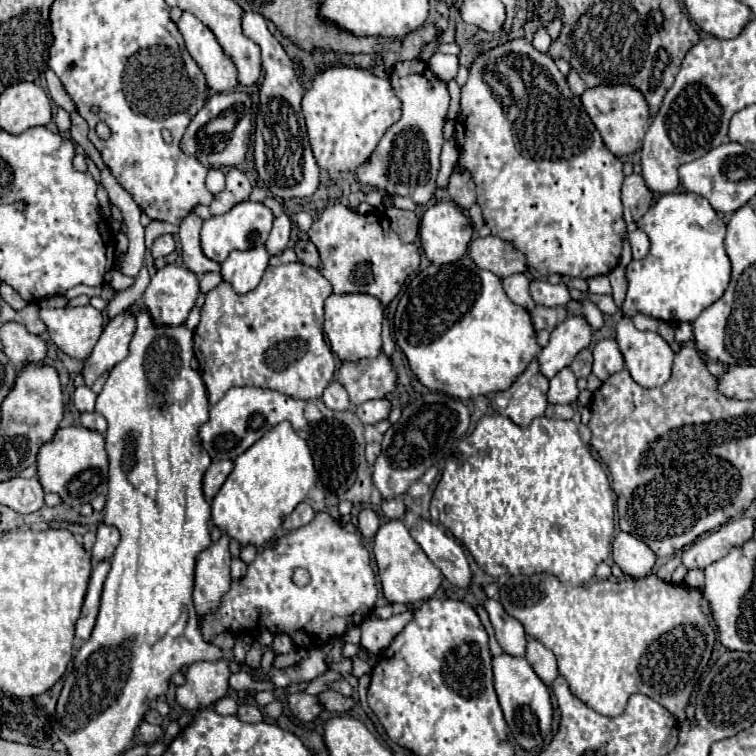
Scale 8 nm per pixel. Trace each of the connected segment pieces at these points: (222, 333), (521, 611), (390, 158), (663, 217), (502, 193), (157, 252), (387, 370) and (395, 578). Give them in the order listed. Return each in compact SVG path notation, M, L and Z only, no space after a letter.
M286 263L286 265L278 265L278 267L268 267L266 273L264 273L264 277L262 277L262 281L258 283L258 287L254 287L252 291L248 291L244 295L236 295L236 291L232 291L232 285L228 285L224 281L218 287L214 287L212 291L208 291L206 293L206 303L202 307L202 319L200 319L198 327L194 329L194 353L196 353L196 359L200 363L200 373L204 371L202 379L204 379L204 385L206 385L208 401L210 403L220 401L230 387L268 387L268 389L280 391L280 393L284 393L288 397L294 397L294 399L318 399L322 395L322 391L326 389L326 385L332 381L334 371L336 371L334 353L330 351L328 341L326 341L324 331L322 331L324 299L330 293L332 293L332 285L328 283L328 279L324 279L324 275L320 275L318 269L304 267L302 263Z
M538 573L530 577L508 577L498 595L504 611L522 623L526 635L540 641L556 655L558 671L568 681L570 691L596 713L616 717L624 711L630 695L642 693L664 705L678 721L686 717L684 709L690 693L708 665L716 641L716 631L700 607L700 591L666 583L654 573L640 579L626 577L616 583L600 579L586 587L572 587L558 581L554 575Z
M406 59L392 67L390 73L392 91L402 101L402 117L380 139L376 151L368 163L354 171L354 177L390 195L410 197L416 205L426 205L436 191L436 175L440 169L440 151L444 145L442 127L448 113L448 89L446 83L432 75L430 67L420 59Z
M678 191L678 193L660 195L658 201L646 211L646 215L636 221L636 225L640 231L648 235L650 251L644 259L632 261L626 267L628 295L622 305L624 315L634 317L636 311L640 311L654 319L666 321L668 325L676 325L682 321L692 323L706 307L710 307L714 301L718 301L724 295L730 283L730 259L724 249L724 235L726 235L724 221L718 217L718 213L710 207L710 203L704 197Z
M512 39L512 41L506 41L504 45L498 45L482 55L478 55L476 61L468 69L468 81L462 87L460 115L456 119L454 139L456 139L456 147L458 147L456 167L460 171L468 171L472 175L472 179L476 183L476 191L478 191L478 205L482 209L486 225L490 227L492 235L512 243L512 247L522 251L526 257L526 265L530 269L538 271L544 277L558 273L558 275L568 275L568 277L590 279L596 275L608 275L618 265L620 251L622 251L622 237L626 233L626 223L622 217L622 201L620 201L620 187L624 181L622 161L604 147L598 129L594 127L594 123L590 121L588 113L584 111L584 107L580 103L580 97L576 97L570 91L566 77L558 71L552 57L534 49L534 45L526 39Z
M168 233L156 237L154 243L152 243L152 249L150 249L150 251L152 251L152 257L154 257L154 259L170 255L170 253L174 251L174 237L168 235Z
M386 353L376 359L360 359L360 363L342 363L338 369L338 381L348 391L354 407L370 399L384 399L396 389L396 379L398 373Z
M386 521L380 525L374 537L374 557L378 563L382 591L388 601L424 601L436 593L434 585L440 587L442 583L440 569L432 565L402 521Z

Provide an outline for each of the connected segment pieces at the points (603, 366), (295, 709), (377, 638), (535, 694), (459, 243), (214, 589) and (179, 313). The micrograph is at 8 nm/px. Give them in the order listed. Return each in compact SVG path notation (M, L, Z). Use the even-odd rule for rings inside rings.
M602 339L594 347L594 365L592 373L600 379L606 381L610 375L618 373L624 369L624 357L618 349L618 343L614 339Z
M294 693L288 697L292 713L298 717L298 721L312 721L320 715L322 707L314 695L304 695L304 693Z
M404 611L404 613L392 615L390 619L384 619L384 621L374 619L374 617L364 619L360 625L360 629L362 629L360 645L374 651L374 653L380 653L410 623L412 617L414 617L414 611Z
M508 653L496 655L496 657L492 657L492 669L494 669L494 689L498 693L506 723L508 723L514 739L526 751L540 749L552 733L552 713L554 711L552 711L552 703L550 703L548 687L532 671L530 663L524 657L514 657Z
M436 203L422 215L420 245L426 257L436 263L454 263L466 255L472 227L456 203Z
M222 531L222 537L200 551L194 569L194 605L198 615L204 615L218 607L220 597L230 589L230 537Z
M164 265L144 293L144 305L156 325L182 325L196 303L198 275L182 265Z

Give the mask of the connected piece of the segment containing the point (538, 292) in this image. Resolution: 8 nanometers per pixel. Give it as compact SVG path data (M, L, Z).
M540 279L530 281L530 295L536 305L546 305L546 307L558 307L558 305L566 305L570 301L570 293L564 283L552 285L552 283L540 281Z

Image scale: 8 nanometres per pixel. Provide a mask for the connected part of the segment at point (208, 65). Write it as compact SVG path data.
M188 11L182 13L176 25L186 41L188 53L204 71L208 87L216 93L236 89L238 87L236 67L232 59L224 55L224 49L220 47L216 35L200 19L196 19L196 15Z

